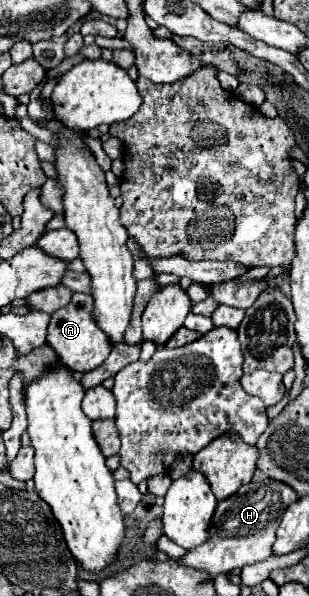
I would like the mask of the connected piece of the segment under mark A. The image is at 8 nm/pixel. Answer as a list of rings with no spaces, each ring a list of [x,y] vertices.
[[[74,293],[70,303],[56,313],[52,313],[50,325],[48,325],[48,345],[62,357],[62,361],[72,369],[72,371],[92,371],[96,369],[112,351],[112,341],[110,337],[98,327],[96,319],[92,317],[94,311],[94,299],[92,295],[84,293]]]

